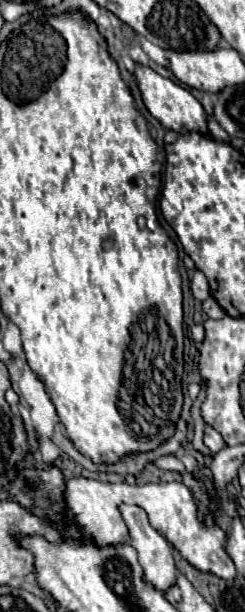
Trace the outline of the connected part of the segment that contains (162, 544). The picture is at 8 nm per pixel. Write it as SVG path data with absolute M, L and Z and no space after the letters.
M120 505L120 513L122 513L122 519L128 527L128 537L130 537L128 543L138 551L138 561L144 569L144 579L148 583L152 583L156 589L166 591L168 583L172 583L172 579L176 579L176 565L174 565L170 543L150 525L148 515L142 507L138 507L138 505Z

